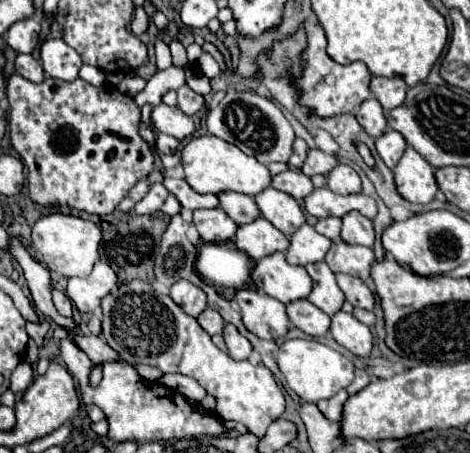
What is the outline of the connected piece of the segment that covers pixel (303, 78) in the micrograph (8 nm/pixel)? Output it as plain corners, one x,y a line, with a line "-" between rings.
307,19
303,23
305,31
307,31
307,49
301,53
301,63
303,63
303,71
299,73
299,77
293,79
293,87
297,91
297,101
309,109
309,115
313,117
335,117
339,113
355,113
357,107
369,97
369,81
371,81
371,73
367,69
365,63
361,61
353,61
349,65
339,65
335,63
327,53
325,53
325,35
323,29
313,23
311,19

